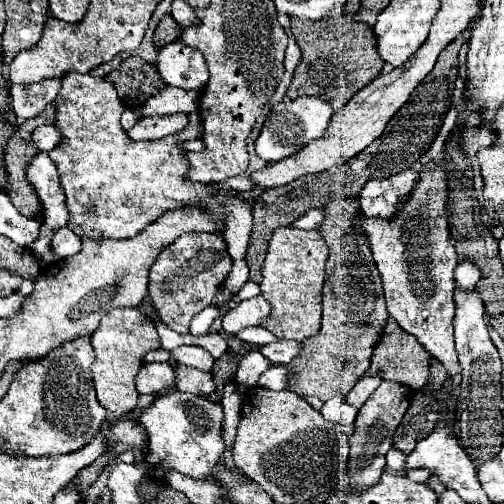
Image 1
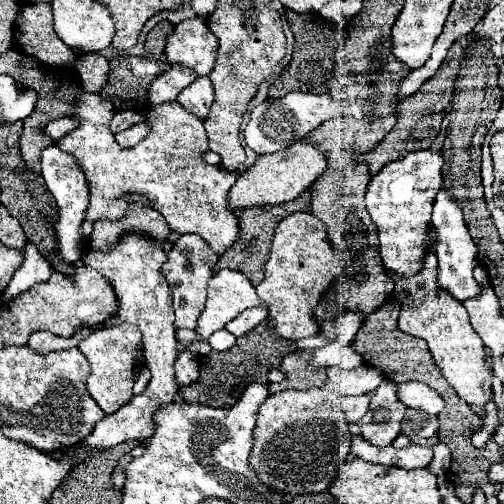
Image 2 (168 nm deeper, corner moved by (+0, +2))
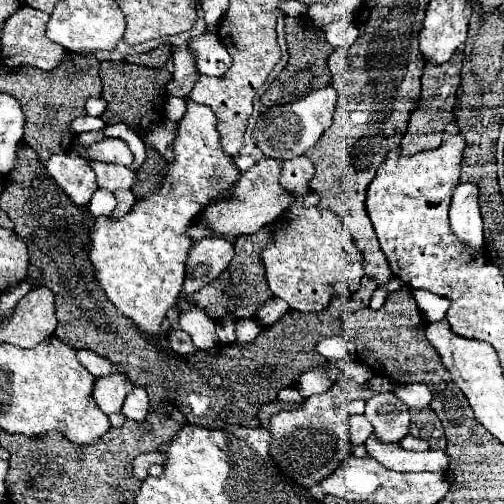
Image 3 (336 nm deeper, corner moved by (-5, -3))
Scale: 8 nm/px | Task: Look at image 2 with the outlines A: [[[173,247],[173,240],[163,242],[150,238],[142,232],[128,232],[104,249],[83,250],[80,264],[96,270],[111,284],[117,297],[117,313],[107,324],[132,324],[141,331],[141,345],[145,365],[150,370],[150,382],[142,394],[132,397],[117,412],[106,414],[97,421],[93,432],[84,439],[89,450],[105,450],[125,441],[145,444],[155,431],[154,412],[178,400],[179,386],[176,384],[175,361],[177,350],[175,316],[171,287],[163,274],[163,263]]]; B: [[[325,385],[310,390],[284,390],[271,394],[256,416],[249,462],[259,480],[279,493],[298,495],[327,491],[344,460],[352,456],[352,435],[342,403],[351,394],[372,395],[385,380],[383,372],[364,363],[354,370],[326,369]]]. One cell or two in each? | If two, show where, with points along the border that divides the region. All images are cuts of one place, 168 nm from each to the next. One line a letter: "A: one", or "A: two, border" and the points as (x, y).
A: one
B: one

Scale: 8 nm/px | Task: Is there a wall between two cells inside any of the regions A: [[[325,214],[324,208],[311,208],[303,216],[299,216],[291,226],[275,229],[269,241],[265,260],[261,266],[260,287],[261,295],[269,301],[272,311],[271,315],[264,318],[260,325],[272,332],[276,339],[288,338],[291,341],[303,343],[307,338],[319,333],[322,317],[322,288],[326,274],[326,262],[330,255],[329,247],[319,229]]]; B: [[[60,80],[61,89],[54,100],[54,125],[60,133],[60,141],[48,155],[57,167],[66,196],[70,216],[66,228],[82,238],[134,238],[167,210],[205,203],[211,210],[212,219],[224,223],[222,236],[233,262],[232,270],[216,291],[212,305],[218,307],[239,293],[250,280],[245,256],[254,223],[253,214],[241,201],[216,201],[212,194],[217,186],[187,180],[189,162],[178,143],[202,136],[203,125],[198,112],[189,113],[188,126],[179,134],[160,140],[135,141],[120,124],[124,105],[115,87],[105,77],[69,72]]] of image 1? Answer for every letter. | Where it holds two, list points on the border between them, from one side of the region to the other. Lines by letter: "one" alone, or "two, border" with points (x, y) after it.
A: two, border (292, 225), (299, 229), (318, 228)
B: one

